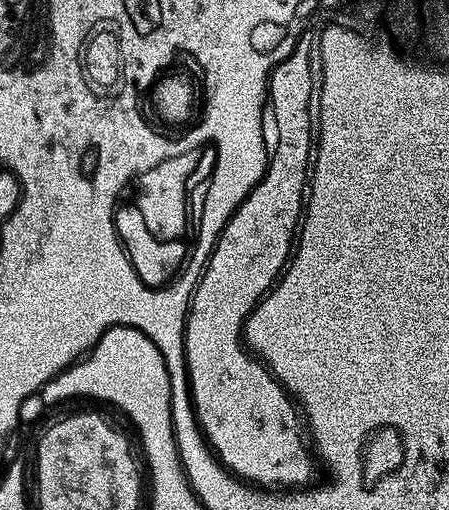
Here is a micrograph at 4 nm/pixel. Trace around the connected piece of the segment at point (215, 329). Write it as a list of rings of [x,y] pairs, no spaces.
[[[285,60],[272,70],[269,99],[275,103],[275,129],[279,132],[279,142],[276,145],[274,142],[267,172],[236,209],[226,234],[221,235],[218,250],[213,251],[213,259],[209,262],[211,273],[207,273],[207,281],[197,281],[194,286],[197,291],[195,312],[187,328],[187,353],[189,367],[195,376],[195,401],[199,401],[199,417],[203,417],[203,425],[207,425],[211,441],[215,441],[215,449],[223,453],[227,465],[233,467],[235,476],[256,487],[307,487],[312,484],[311,476],[315,473],[313,449],[296,402],[276,377],[267,377],[267,373],[263,373],[260,358],[254,353],[243,357],[239,341],[245,336],[248,315],[274,286],[288,264],[305,213],[309,170],[313,165],[313,138],[319,119],[319,95],[313,85],[316,80],[315,65],[311,65],[311,69],[287,69]]]

